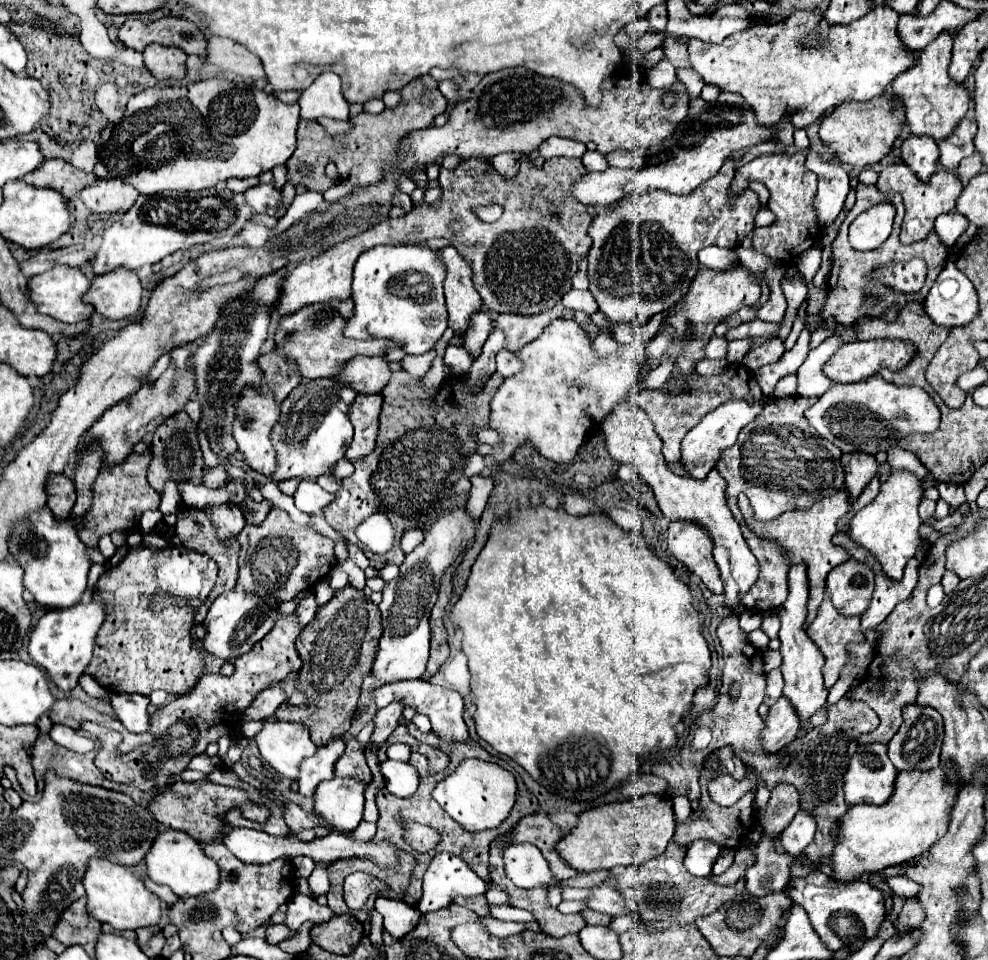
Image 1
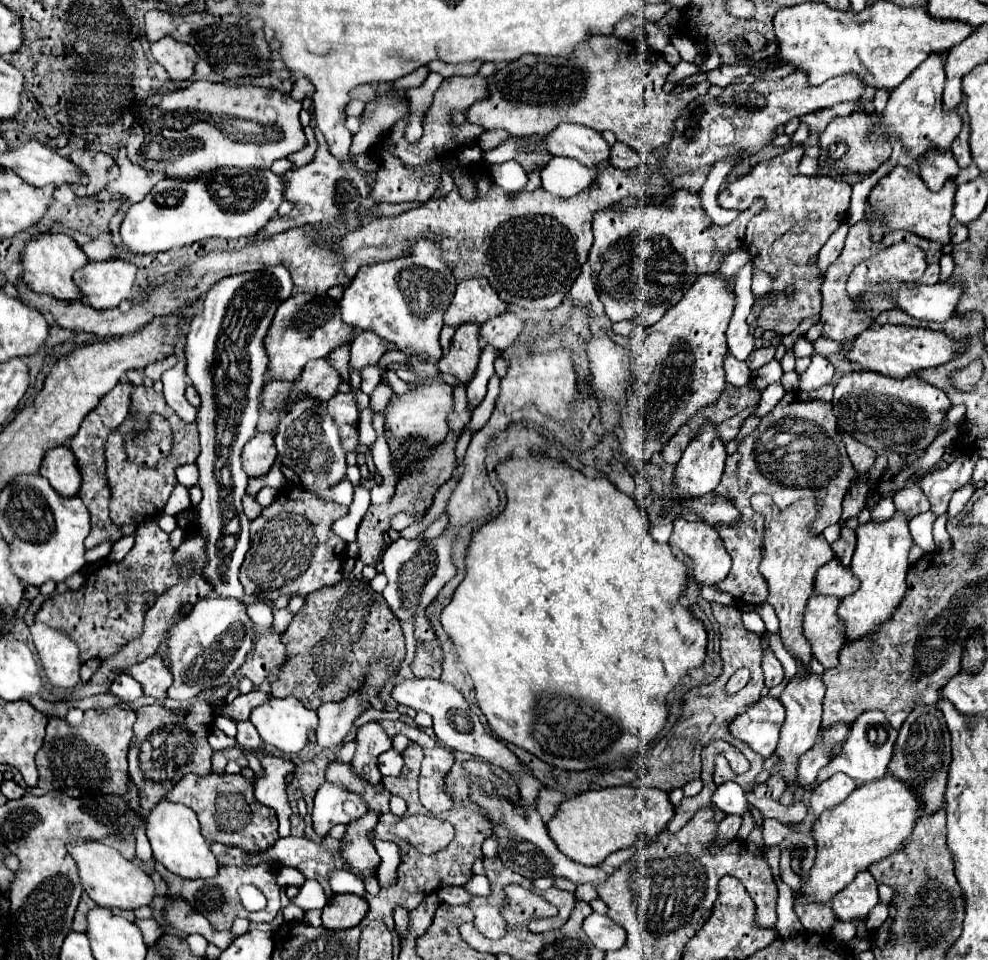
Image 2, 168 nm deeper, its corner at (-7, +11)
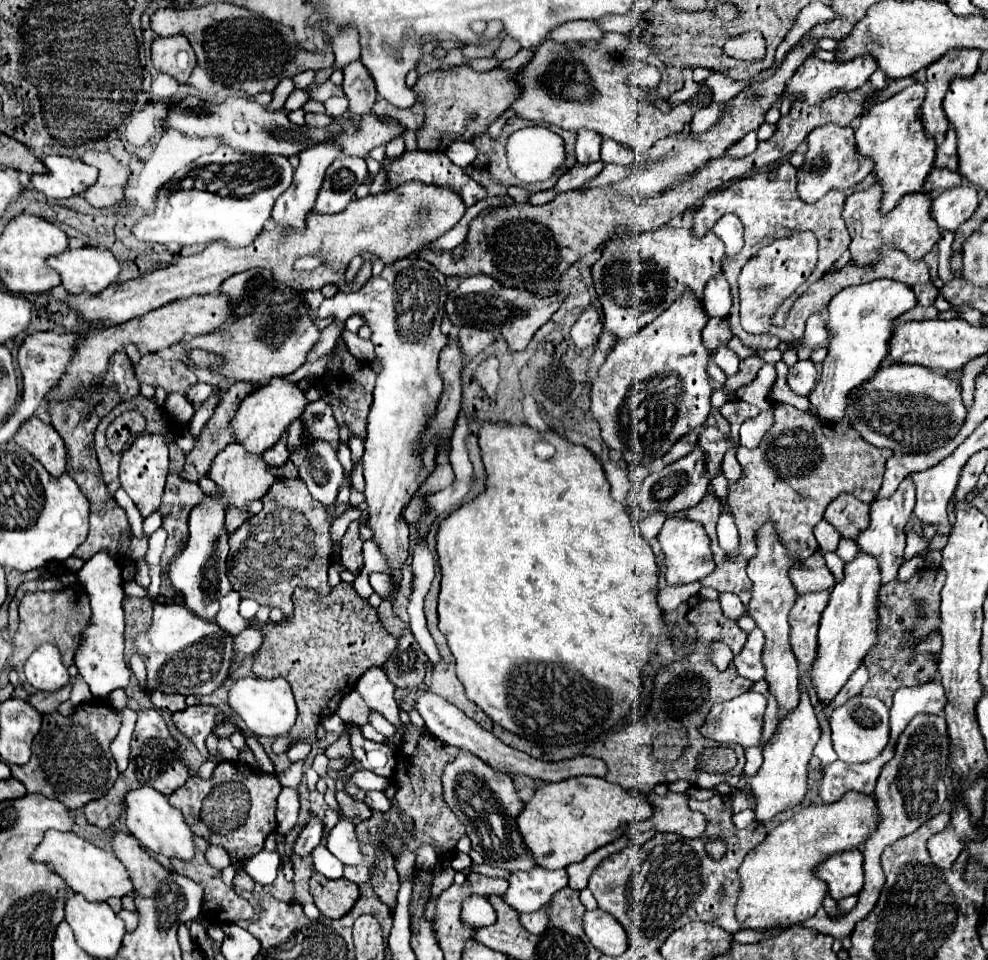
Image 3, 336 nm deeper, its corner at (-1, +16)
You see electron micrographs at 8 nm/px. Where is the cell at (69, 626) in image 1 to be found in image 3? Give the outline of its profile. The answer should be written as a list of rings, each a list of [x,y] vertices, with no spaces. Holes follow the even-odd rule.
[[[41,644],[25,662],[27,682],[41,692],[57,692],[69,684],[69,672],[53,644]]]

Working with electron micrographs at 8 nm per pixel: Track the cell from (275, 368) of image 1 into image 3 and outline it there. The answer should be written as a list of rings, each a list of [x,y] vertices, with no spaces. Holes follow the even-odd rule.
[[[233,382],[231,388],[223,394],[221,404],[215,408],[215,414],[207,420],[195,448],[187,454],[183,474],[187,482],[197,482],[209,472],[209,466],[217,452],[234,440],[230,424],[237,410],[237,400],[245,398],[251,390],[249,382]]]

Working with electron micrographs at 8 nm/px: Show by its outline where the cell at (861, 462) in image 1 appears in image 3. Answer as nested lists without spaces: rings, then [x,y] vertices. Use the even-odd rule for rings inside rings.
[[[839,496],[827,506],[823,518],[841,534],[841,538],[853,540],[869,526],[869,504],[853,496]]]

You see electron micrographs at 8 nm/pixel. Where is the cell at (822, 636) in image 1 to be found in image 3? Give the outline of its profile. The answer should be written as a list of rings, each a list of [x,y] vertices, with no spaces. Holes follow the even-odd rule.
[[[829,590],[803,594],[797,598],[795,606],[789,612],[791,626],[791,648],[799,664],[809,668],[815,660],[817,652],[817,624],[821,620],[821,612],[829,602]]]

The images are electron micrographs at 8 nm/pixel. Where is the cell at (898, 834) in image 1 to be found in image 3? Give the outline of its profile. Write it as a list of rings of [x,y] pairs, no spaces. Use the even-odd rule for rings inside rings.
[[[849,792],[833,804],[795,810],[791,818],[773,828],[767,838],[745,856],[739,868],[741,892],[737,896],[735,916],[743,924],[743,930],[765,932],[801,924],[811,918],[827,896],[827,886],[813,876],[813,868],[835,852],[859,848],[877,824],[879,812],[875,798],[859,792]]]

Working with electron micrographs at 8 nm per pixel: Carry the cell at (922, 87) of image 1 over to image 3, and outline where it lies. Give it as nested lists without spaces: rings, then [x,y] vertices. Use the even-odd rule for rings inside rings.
[[[915,82],[911,88],[901,90],[883,104],[875,104],[869,114],[861,116],[861,124],[855,130],[855,148],[859,154],[873,160],[875,182],[883,188],[881,214],[893,210],[905,194],[921,192],[927,174],[935,160],[935,140],[925,136],[921,124],[921,104],[925,98],[925,86]]]

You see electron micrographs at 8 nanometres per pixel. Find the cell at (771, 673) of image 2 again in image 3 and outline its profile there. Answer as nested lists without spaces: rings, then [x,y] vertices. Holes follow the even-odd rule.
[[[755,628],[747,634],[745,648],[733,658],[739,676],[743,676],[751,682],[759,682],[765,676],[765,668],[761,664],[763,644],[765,644],[765,638],[763,638],[763,632],[759,628]]]

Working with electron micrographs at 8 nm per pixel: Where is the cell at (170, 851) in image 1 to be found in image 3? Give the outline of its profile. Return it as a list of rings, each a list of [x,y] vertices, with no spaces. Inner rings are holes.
[[[149,786],[127,792],[127,796],[125,796],[125,824],[143,848],[157,852],[157,854],[165,854],[167,858],[179,858],[179,860],[193,858],[193,840],[191,840],[193,832],[185,824],[183,814],[177,808],[173,808],[161,792],[149,788]]]

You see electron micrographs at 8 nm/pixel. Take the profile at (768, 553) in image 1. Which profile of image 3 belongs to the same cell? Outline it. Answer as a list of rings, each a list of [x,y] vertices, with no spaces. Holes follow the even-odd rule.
[[[777,404],[775,406],[775,424],[763,436],[763,442],[753,450],[747,450],[747,448],[737,450],[737,460],[743,468],[743,476],[737,484],[733,484],[729,488],[727,504],[729,504],[729,508],[735,516],[735,524],[739,528],[741,554],[737,558],[727,559],[724,551],[719,548],[716,526],[723,504],[715,494],[705,494],[705,497],[697,506],[687,510],[689,520],[695,520],[695,522],[703,524],[705,532],[711,540],[711,550],[713,560],[715,560],[715,570],[709,576],[705,576],[705,580],[701,580],[701,586],[711,586],[717,592],[735,592],[735,594],[741,592],[741,590],[751,590],[751,580],[747,578],[745,568],[757,552],[755,536],[757,536],[757,530],[761,528],[761,524],[765,524],[765,522],[773,522],[779,540],[789,548],[791,556],[797,556],[797,558],[803,560],[803,558],[809,558],[811,554],[815,554],[819,546],[817,546],[817,540],[813,536],[813,528],[821,522],[823,512],[829,506],[829,502],[833,502],[839,494],[853,494],[861,502],[873,502],[875,494],[881,488],[885,462],[891,456],[893,456],[893,450],[871,446],[869,442],[865,442],[861,438],[861,434],[855,428],[849,428],[847,422],[845,422],[843,428],[823,426],[819,420],[815,420],[807,412],[797,410],[795,406]]]

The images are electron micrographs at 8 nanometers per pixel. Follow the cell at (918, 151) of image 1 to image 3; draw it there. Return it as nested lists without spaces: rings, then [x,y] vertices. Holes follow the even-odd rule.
[[[933,168],[925,182],[927,184],[923,186],[923,190],[925,192],[935,192],[935,190],[947,190],[947,188],[959,186],[961,184],[961,176],[957,172],[951,172],[951,170],[937,170],[937,168]]]

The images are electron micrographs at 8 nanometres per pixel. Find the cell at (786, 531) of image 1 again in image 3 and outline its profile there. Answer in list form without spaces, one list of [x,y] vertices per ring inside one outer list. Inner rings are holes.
[[[763,524],[757,532],[757,556],[747,566],[747,576],[753,582],[751,600],[747,604],[747,614],[755,620],[755,624],[765,634],[765,648],[761,662],[765,664],[765,682],[769,684],[769,692],[779,702],[777,720],[787,716],[791,708],[799,704],[799,672],[797,672],[797,658],[791,652],[789,644],[789,624],[787,614],[797,600],[797,590],[789,582],[789,568],[793,566],[793,558],[787,556],[787,548],[779,542],[773,524]]]

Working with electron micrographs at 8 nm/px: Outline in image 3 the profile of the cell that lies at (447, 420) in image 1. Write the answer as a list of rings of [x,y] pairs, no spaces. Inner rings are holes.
[[[351,522],[345,536],[341,538],[341,566],[349,570],[353,576],[359,576],[363,570],[363,556],[361,556],[363,542],[359,540],[359,522]]]

